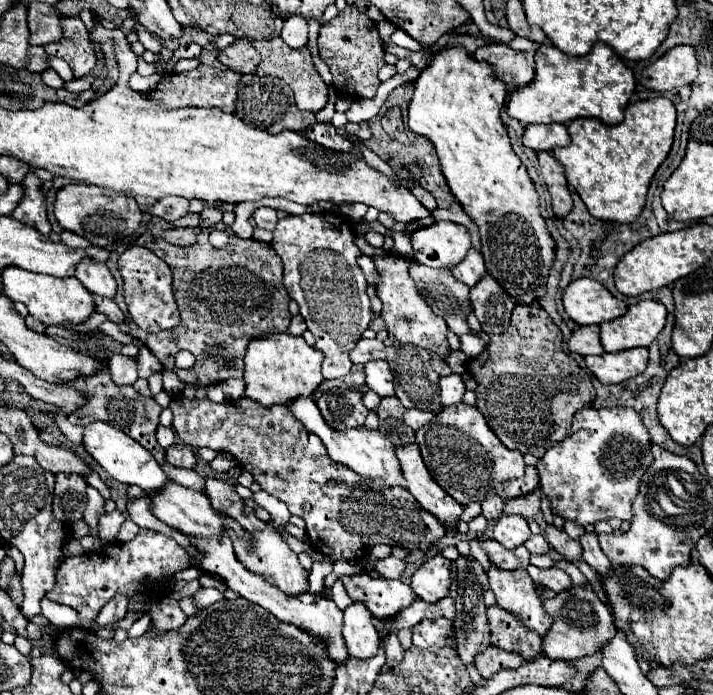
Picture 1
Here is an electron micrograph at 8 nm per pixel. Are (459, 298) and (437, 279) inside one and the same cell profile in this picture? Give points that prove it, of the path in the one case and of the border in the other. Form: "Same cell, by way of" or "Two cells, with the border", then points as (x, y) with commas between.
Same cell, by way of (460, 297), (447, 282)

